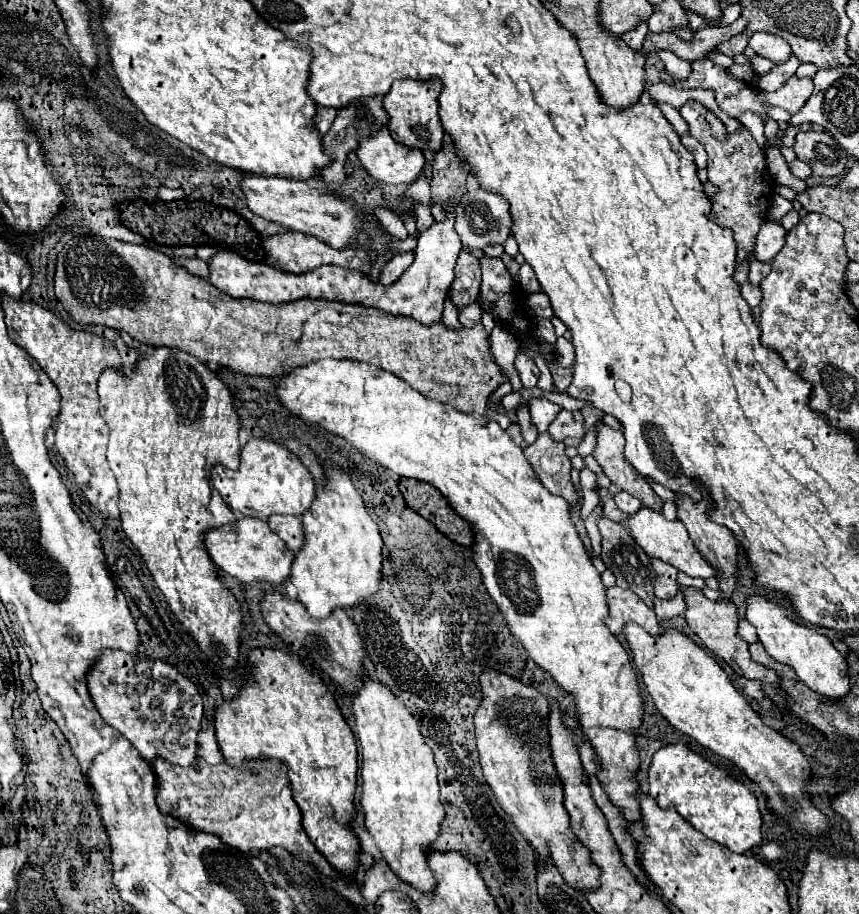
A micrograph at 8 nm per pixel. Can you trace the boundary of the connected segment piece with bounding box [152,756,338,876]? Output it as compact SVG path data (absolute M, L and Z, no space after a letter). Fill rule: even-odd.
M158 756L152 760L152 768L158 778L158 808L200 832L218 836L226 846L240 852L282 846L294 858L316 864L324 876L338 876L324 856L318 856L320 852L316 852L314 844L302 830L300 808L292 798L286 766L278 760L267 760L271 761L267 768L254 774L242 766L230 766L226 762L210 766L202 758L198 758L196 764L182 768Z

